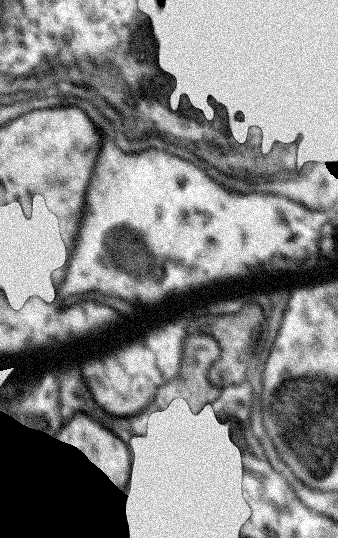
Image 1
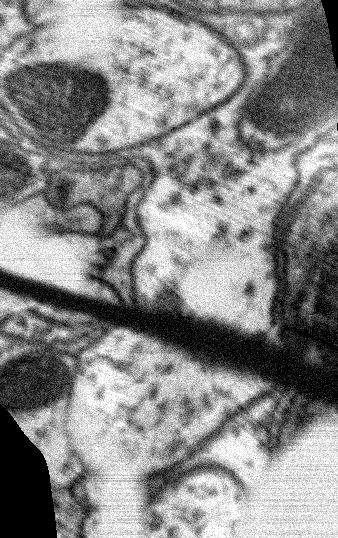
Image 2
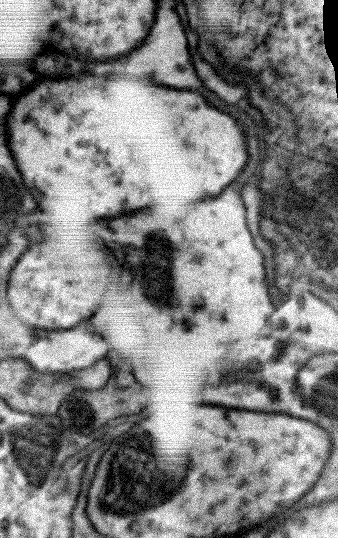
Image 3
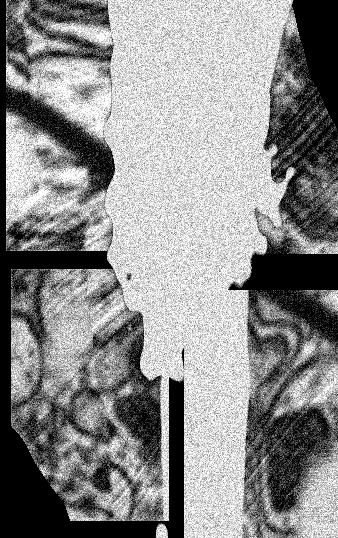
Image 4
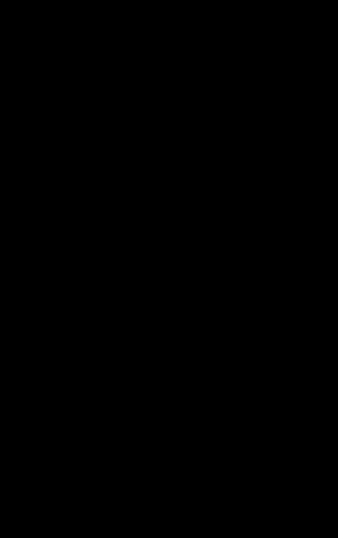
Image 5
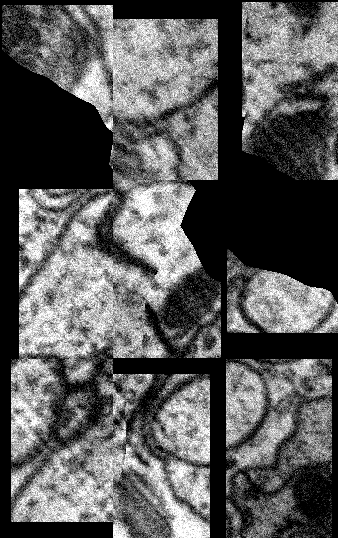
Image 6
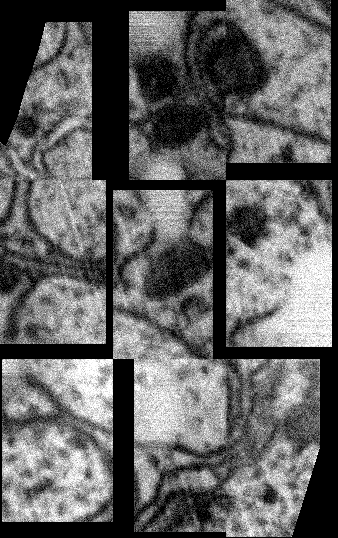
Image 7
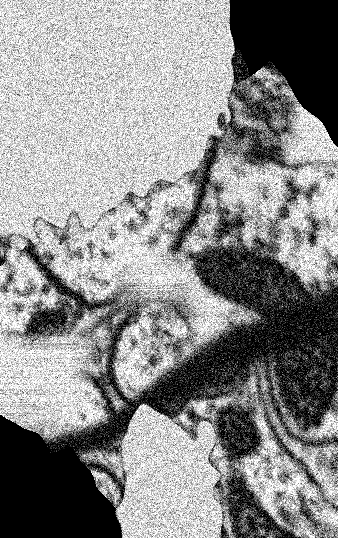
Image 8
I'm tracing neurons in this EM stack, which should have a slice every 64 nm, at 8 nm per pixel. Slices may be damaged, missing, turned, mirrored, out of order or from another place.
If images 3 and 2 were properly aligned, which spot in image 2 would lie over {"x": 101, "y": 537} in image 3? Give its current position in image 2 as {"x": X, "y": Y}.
{"x": 3, "y": 55}

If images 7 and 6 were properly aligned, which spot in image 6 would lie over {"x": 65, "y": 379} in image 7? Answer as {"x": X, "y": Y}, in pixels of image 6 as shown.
{"x": 87, "y": 464}

